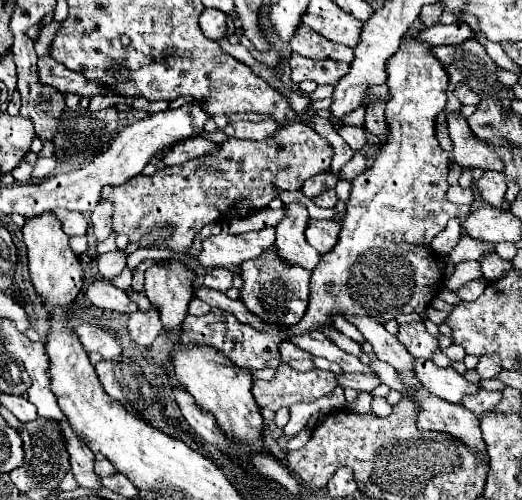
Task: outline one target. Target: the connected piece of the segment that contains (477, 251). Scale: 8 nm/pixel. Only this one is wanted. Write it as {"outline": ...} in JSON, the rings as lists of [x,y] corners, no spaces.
{"outline":[[[462,235],[460,237],[460,243],[448,253],[448,259],[450,263],[458,265],[462,261],[470,261],[470,259],[480,259],[486,251],[494,251],[494,245],[492,243],[482,243],[482,241],[476,241],[468,235]]]}

